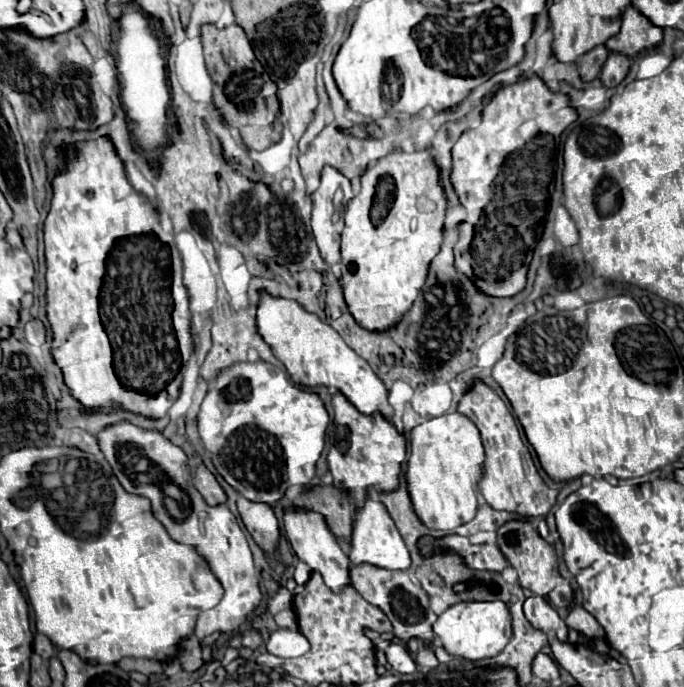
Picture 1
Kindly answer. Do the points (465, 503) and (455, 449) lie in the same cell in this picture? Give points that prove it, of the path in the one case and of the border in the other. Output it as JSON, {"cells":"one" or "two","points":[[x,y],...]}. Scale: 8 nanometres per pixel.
{"cells":"one","points":[[451,483]]}

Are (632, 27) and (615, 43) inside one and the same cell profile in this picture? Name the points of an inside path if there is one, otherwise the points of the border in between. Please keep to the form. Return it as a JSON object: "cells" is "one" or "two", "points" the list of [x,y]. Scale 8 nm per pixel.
{"cells":"one","points":[[624,37]]}

